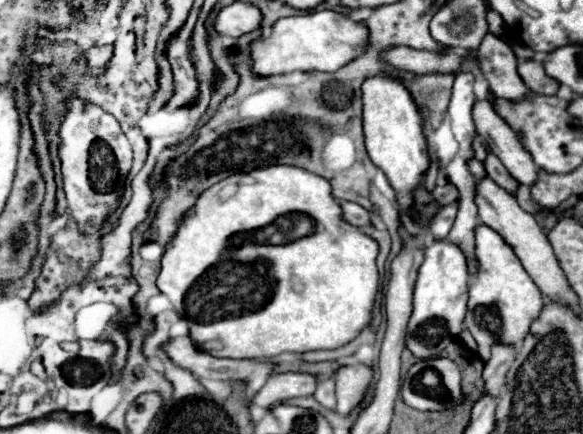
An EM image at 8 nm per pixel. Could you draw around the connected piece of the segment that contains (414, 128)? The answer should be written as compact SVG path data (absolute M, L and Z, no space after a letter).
M386 76L368 78L362 84L362 94L364 94L364 136L368 156L386 174L396 192L400 210L408 214L414 206L414 190L422 184L426 170L430 168L428 142L422 132L422 118L418 114L418 106L414 104L410 92L400 80L392 80Z

